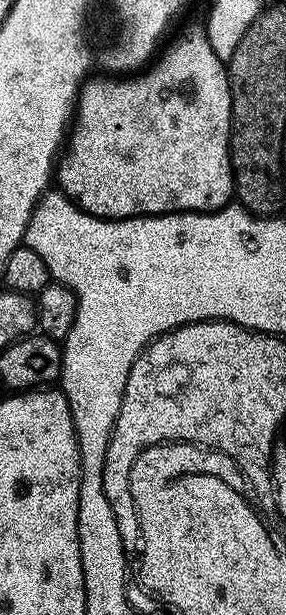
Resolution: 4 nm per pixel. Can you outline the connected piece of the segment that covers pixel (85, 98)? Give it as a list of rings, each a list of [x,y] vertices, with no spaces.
[[[199,25],[198,27],[189,28],[188,31],[181,32],[179,40],[175,43],[175,47],[169,48],[163,56],[161,55],[162,54],[160,54],[158,58],[156,58],[154,62],[142,72],[142,75],[144,74],[143,79],[135,79],[139,77],[99,77],[103,79],[94,79],[94,77],[91,77],[84,82],[82,87],[79,88],[77,96],[77,114],[74,116],[73,126],[70,128],[69,138],[65,143],[65,150],[57,159],[57,187],[58,190],[62,191],[63,194],[75,204],[75,206],[79,207],[82,211],[88,211],[91,215],[96,215],[99,219],[133,219],[145,215],[170,215],[172,213],[206,213],[208,211],[222,211],[224,207],[232,202],[233,196],[235,195],[235,176],[231,173],[231,96],[233,94],[233,79],[232,77],[230,79],[230,77],[227,76],[226,69],[228,68],[223,61],[218,59],[213,51],[213,47],[207,40],[207,34],[204,31],[204,28]]]

